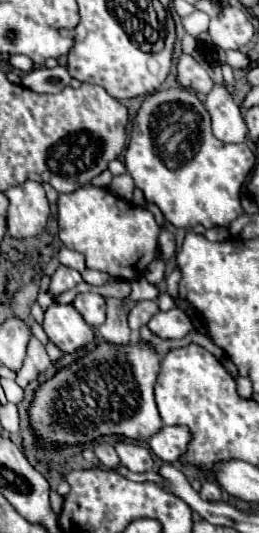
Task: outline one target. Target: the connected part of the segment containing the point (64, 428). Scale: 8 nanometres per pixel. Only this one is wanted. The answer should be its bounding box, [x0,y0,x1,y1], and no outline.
[31,341,163,445]

